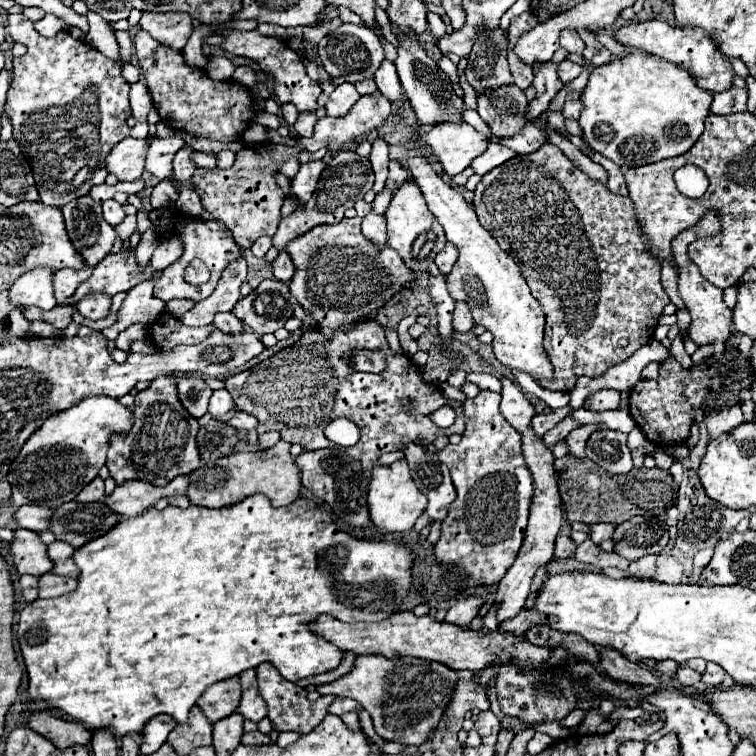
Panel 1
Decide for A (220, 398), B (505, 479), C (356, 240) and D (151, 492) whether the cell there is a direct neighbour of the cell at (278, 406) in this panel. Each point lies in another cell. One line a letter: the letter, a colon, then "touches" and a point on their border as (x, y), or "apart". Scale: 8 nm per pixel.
A: touches (231, 397)
B: touches (464, 418)
C: touches (340, 326)
D: apart

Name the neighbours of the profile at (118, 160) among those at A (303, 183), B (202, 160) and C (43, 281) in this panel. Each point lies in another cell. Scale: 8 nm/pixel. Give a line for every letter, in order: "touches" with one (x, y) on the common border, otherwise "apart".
A: apart
B: apart
C: apart

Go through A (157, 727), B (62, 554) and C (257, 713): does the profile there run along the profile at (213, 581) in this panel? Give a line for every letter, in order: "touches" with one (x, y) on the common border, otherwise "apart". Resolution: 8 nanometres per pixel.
A: touches (159, 714)
B: touches (75, 564)
C: touches (246, 669)

